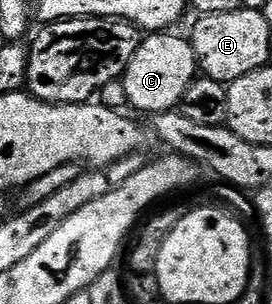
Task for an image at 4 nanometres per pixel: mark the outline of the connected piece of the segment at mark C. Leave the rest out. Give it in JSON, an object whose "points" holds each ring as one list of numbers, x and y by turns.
{"points":[[164,31,144,36,137,51,124,71,125,95,128,106,143,113,172,112,182,102,185,91,197,76,197,62,190,40,186,36,178,37,175,31]]}

